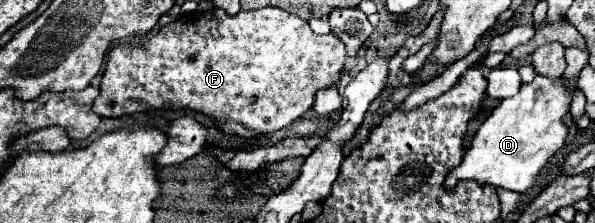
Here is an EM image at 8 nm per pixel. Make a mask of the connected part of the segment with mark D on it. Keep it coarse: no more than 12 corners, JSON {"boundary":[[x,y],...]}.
{"boundary":[[535,75],[475,133],[445,185],[525,193],[563,147],[579,87]]}

